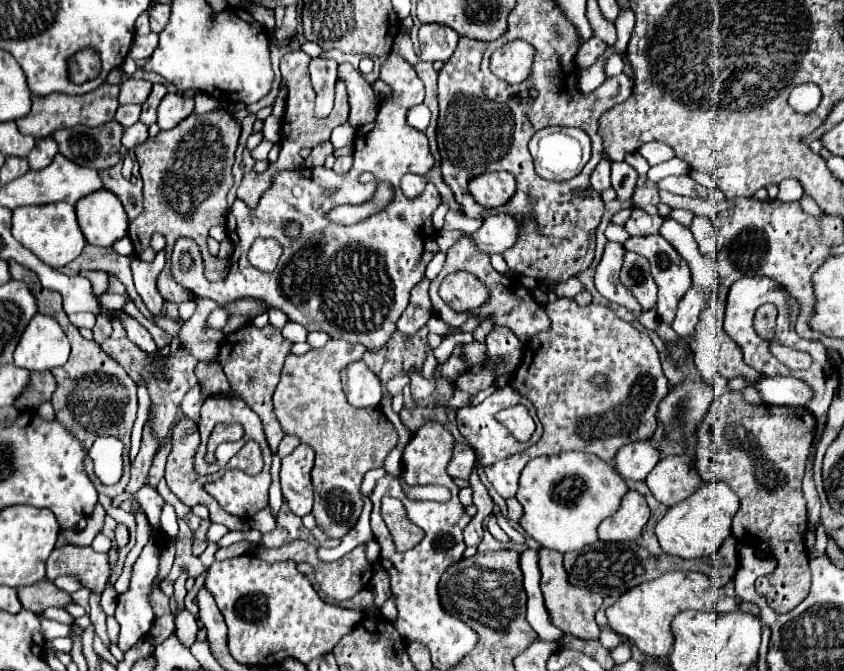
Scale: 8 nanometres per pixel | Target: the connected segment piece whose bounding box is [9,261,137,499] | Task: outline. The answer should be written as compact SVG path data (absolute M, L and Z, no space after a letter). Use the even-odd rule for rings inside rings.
M9 261L9 269L11 269L11 277L17 279L17 281L23 281L31 293L35 295L37 299L37 307L39 307L39 313L45 313L45 315L53 315L59 325L63 327L65 335L69 337L71 341L71 355L69 355L69 361L65 365L61 365L59 369L51 369L55 381L57 381L57 389L51 397L51 403L53 403L53 409L55 409L55 417L57 421L67 429L71 431L83 445L85 451L89 451L89 447L93 445L93 437L95 435L113 435L113 437L119 437L124 444L123 453L123 475L121 481L113 487L105 487L101 485L99 481L95 481L95 489L99 493L105 493L107 497L115 499L117 495L121 495L127 487L127 483L130 480L131 462L129 459L129 447L131 447L131 427L133 427L133 421L135 421L135 413L137 413L137 385L135 381L127 375L127 371L115 361L111 359L105 351L101 351L101 347L89 339L83 339L79 329L69 321L67 313L63 311L63 303L61 303L61 295L55 293L55 291L49 291L45 287L41 287L37 275L33 275L29 269L21 267L19 263L13 263ZM105 403L111 403L111 405L117 405L117 423L103 423L99 417L93 417L89 415L91 409L95 407L101 407ZM95 419L97 419L97 431L95 431Z

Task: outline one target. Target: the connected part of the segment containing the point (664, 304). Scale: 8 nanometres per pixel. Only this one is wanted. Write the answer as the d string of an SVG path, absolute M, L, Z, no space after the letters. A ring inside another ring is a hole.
M647 235L647 237L629 237L625 241L625 249L643 255L649 263L651 263L651 275L659 287L659 299L657 299L657 315L661 317L661 321L665 321L667 325L673 323L675 319L675 311L677 311L677 303L679 299L685 295L685 291L691 285L691 273L689 273L689 265L685 263L685 259L681 259L681 255L673 249L673 245L661 237L661 235Z

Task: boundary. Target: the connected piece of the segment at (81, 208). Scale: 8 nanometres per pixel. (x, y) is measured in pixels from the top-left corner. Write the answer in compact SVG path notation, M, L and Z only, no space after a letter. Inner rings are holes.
M99 189L83 197L77 205L77 221L89 245L111 247L127 235L127 215L121 201L107 189Z

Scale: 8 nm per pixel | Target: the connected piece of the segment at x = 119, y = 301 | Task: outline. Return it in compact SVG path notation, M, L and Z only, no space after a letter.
M103 293L101 297L101 303L105 303L105 307L123 307L125 303L129 301L127 295L109 295L109 293Z

